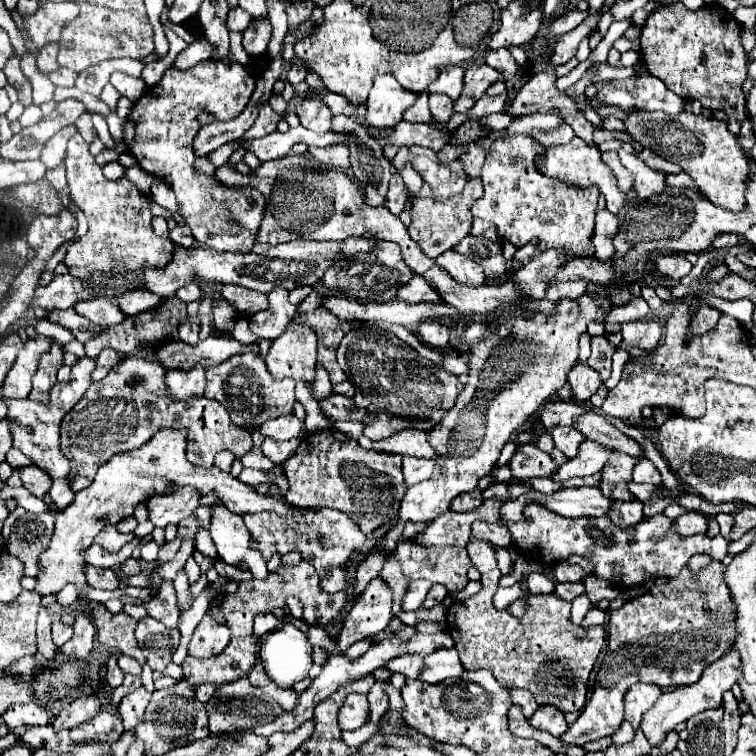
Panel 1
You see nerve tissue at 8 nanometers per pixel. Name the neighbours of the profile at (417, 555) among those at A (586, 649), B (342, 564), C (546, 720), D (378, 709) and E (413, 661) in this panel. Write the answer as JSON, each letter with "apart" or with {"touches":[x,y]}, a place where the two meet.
{"A":{"touches":[469,556]},"B":"apart","C":"apart","D":"apart","E":"apart"}

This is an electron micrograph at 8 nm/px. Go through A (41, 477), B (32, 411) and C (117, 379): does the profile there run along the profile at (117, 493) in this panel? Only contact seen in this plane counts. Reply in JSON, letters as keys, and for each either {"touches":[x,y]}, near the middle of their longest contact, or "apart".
{"A":"apart","B":{"touches":[70,502]},"C":{"touches":[145,443]}}

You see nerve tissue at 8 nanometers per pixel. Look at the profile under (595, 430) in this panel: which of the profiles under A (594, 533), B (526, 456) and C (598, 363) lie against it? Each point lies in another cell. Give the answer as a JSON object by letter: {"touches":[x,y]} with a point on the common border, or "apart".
{"A":"apart","B":"apart","C":"apart"}

